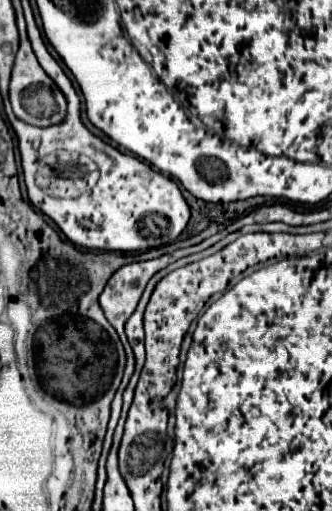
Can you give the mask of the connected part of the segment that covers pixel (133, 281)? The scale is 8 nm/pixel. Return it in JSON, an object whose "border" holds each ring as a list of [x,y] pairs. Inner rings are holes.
{"border":[[[177,249],[173,253],[161,255],[157,259],[151,259],[151,261],[123,265],[119,271],[115,271],[111,275],[111,279],[107,281],[101,297],[99,297],[99,303],[105,311],[107,321],[119,333],[123,333],[123,325],[133,315],[149,279],[157,271],[161,271],[163,267],[167,267],[169,263],[173,263],[185,255],[189,255],[187,249]]]}

